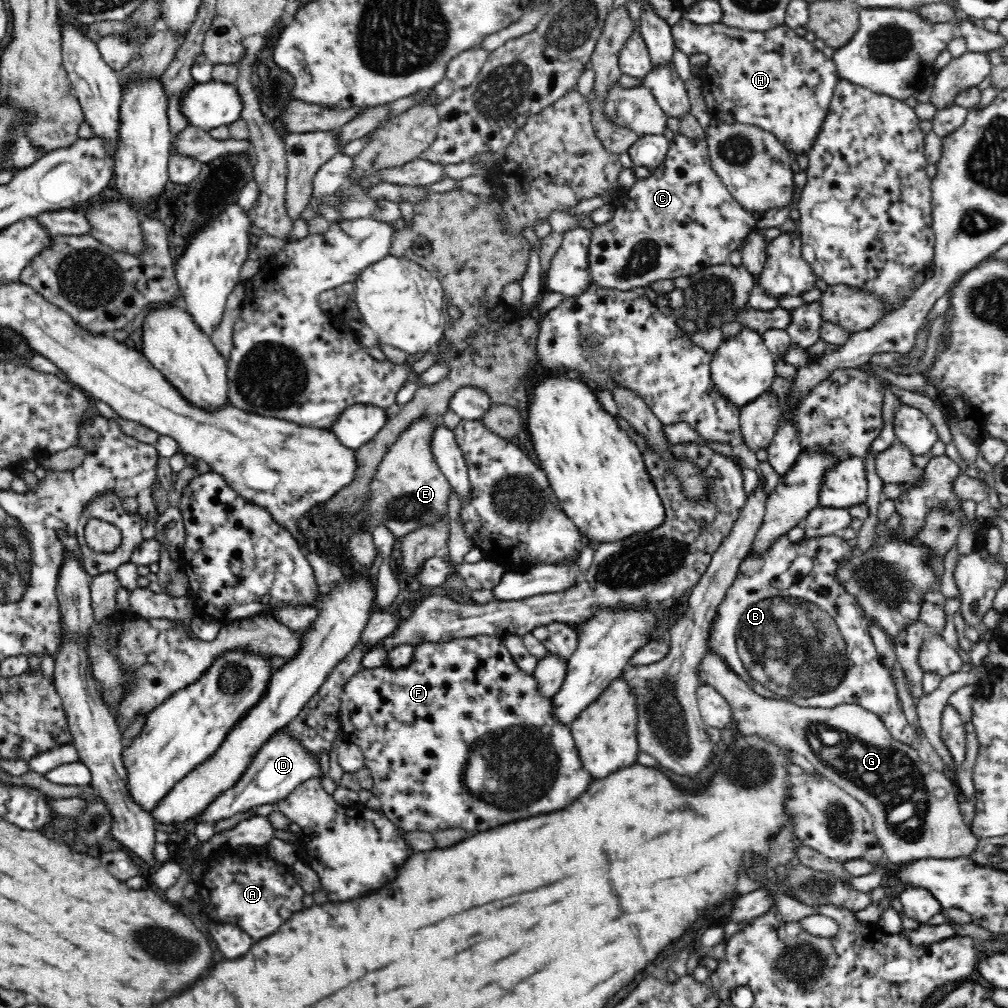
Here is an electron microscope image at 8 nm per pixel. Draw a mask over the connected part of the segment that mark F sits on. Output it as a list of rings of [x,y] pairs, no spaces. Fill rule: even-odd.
[[[478,635],[470,638],[452,638],[442,642],[422,640],[412,644],[413,660],[406,667],[378,667],[374,670],[363,668],[353,674],[344,684],[338,720],[345,742],[358,745],[364,755],[364,766],[368,767],[373,778],[371,790],[382,802],[381,811],[398,828],[408,831],[424,831],[427,833],[447,828],[460,828],[466,832],[482,832],[496,828],[506,822],[514,822],[528,816],[548,814],[554,808],[564,808],[572,798],[584,794],[594,778],[586,772],[581,764],[580,753],[575,745],[573,734],[567,724],[561,723],[554,715],[554,698],[544,696],[539,690],[535,675],[528,675],[518,667],[508,653],[507,646],[498,636]]]

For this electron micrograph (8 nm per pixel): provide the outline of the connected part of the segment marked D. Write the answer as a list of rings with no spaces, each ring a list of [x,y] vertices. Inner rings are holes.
[[[288,727],[279,729],[275,736],[262,746],[256,753],[255,760],[244,771],[244,776],[230,790],[225,790],[224,794],[216,798],[205,811],[197,815],[195,818],[197,823],[218,822],[260,804],[276,803],[311,778],[318,778],[321,782],[326,773],[322,772],[319,758],[315,752],[310,752],[299,738],[294,738],[289,733]]]

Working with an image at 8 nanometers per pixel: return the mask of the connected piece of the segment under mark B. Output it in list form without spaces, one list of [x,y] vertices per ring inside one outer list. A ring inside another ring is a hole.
[[[787,536],[779,537],[762,554],[762,556],[748,556],[743,559],[739,564],[739,569],[734,578],[734,582],[730,584],[726,594],[724,594],[724,600],[720,602],[718,608],[716,608],[716,614],[712,618],[712,624],[710,624],[710,632],[708,632],[708,646],[706,646],[706,654],[714,652],[716,655],[721,655],[727,662],[727,666],[730,667],[756,694],[763,696],[764,698],[785,699],[788,702],[793,702],[798,706],[808,706],[812,709],[831,709],[838,705],[858,705],[874,714],[879,715],[880,720],[887,726],[888,731],[892,737],[896,740],[907,743],[908,746],[914,747],[914,740],[916,740],[916,734],[914,729],[908,724],[908,720],[902,713],[902,707],[900,701],[896,695],[896,687],[892,682],[892,677],[880,659],[880,655],[874,647],[874,642],[870,638],[868,632],[868,619],[865,610],[861,608],[861,605],[857,604],[856,597],[853,594],[847,592],[844,585],[837,580],[837,563],[841,562],[841,559],[848,559],[852,554],[852,545],[847,542],[847,539],[842,537],[822,536],[819,538],[803,538],[798,543],[791,542]],[[798,556],[806,556],[810,558],[810,564],[806,568],[806,574],[796,574],[792,570],[794,562]],[[822,588],[828,588],[830,593],[827,596],[820,595]]]

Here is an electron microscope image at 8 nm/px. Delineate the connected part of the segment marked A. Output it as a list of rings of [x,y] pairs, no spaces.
[[[254,854],[248,860],[226,856],[222,862],[210,862],[210,868],[202,872],[200,880],[194,884],[202,902],[202,911],[209,919],[240,926],[242,930],[248,930],[246,934],[254,940],[272,934],[292,914],[305,908],[302,901],[305,891],[298,885],[292,870],[262,854]]]

